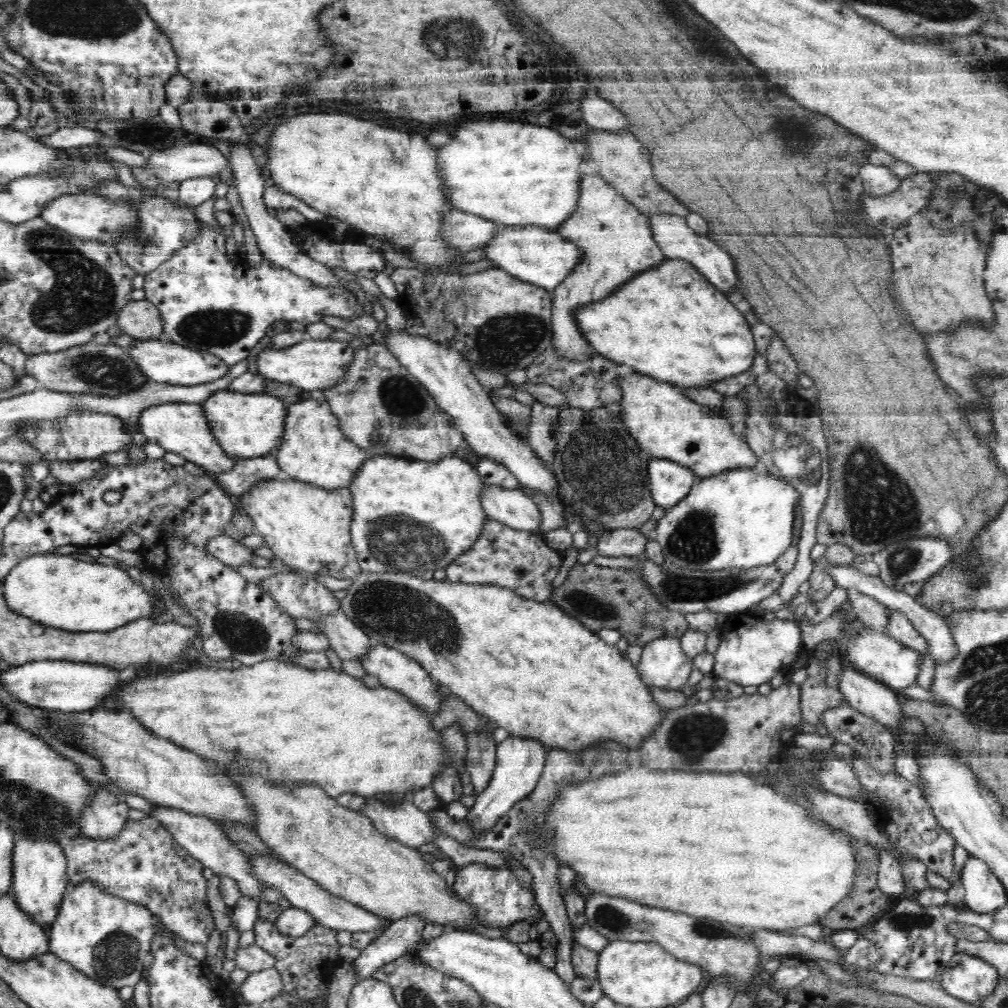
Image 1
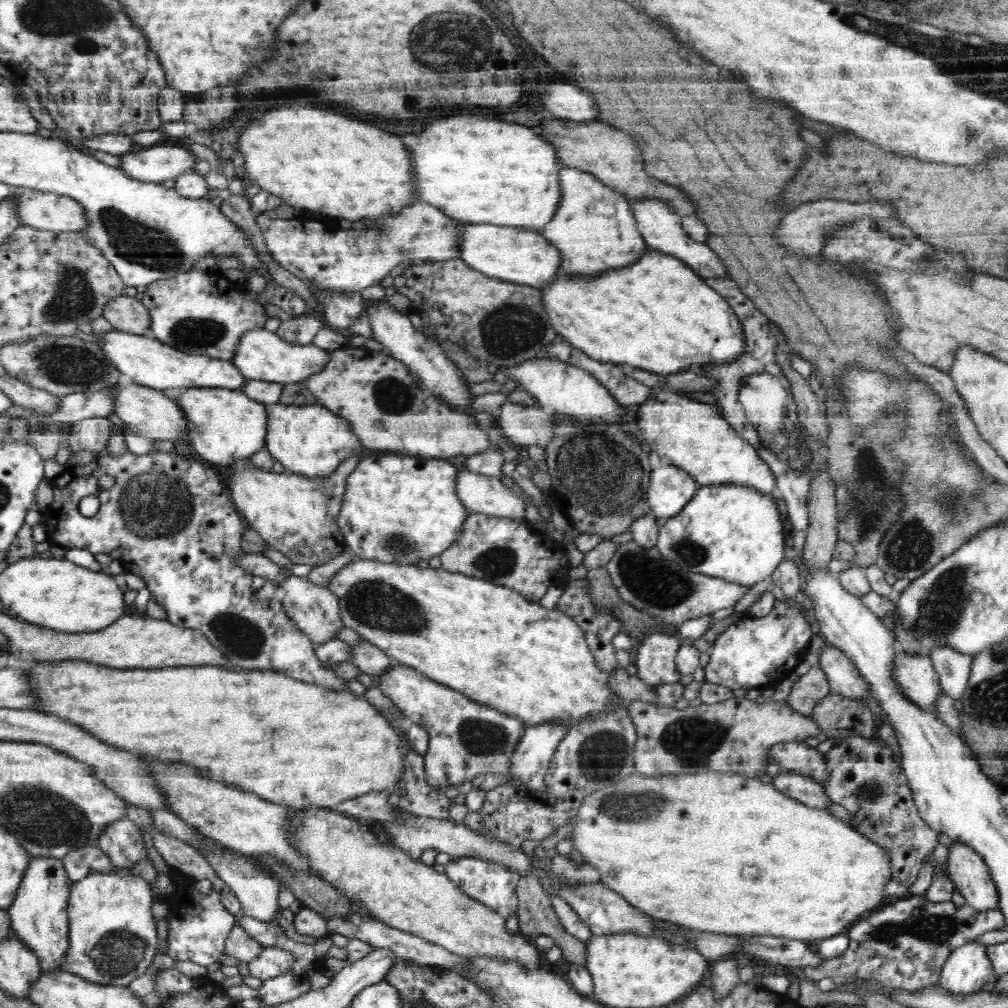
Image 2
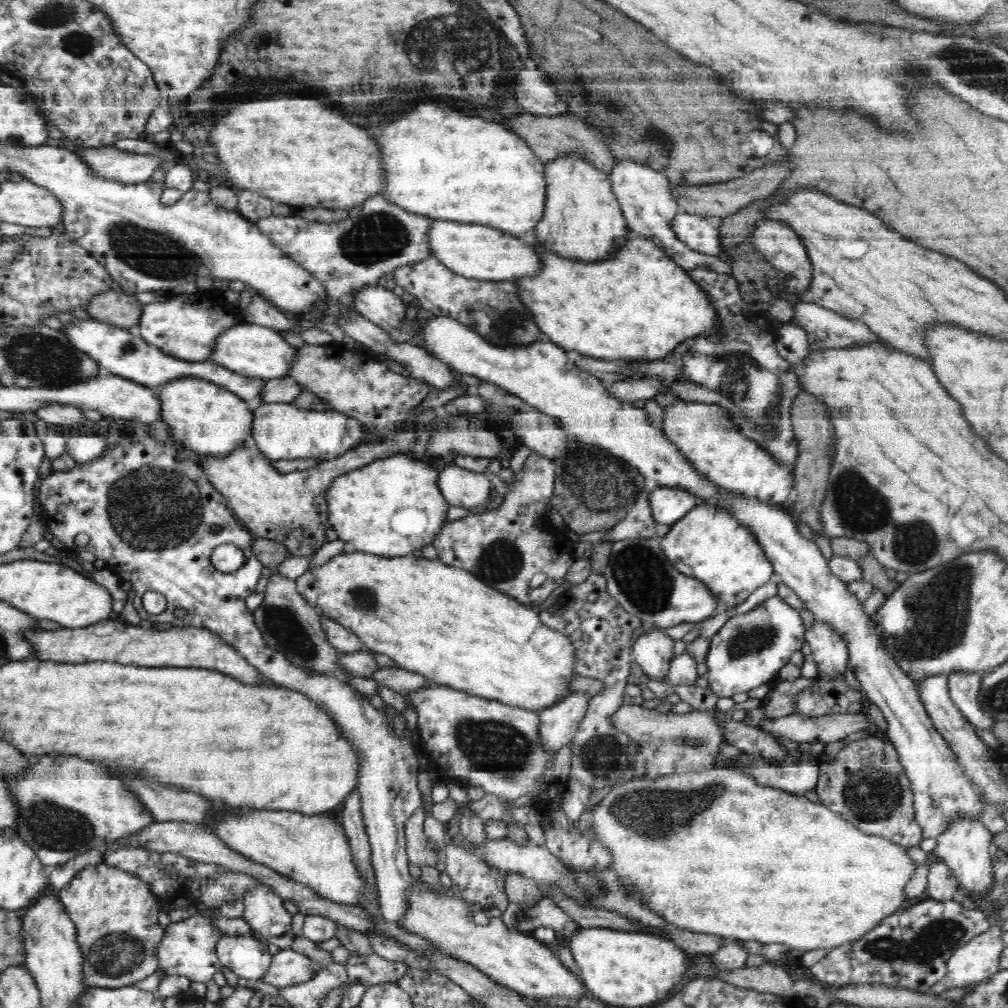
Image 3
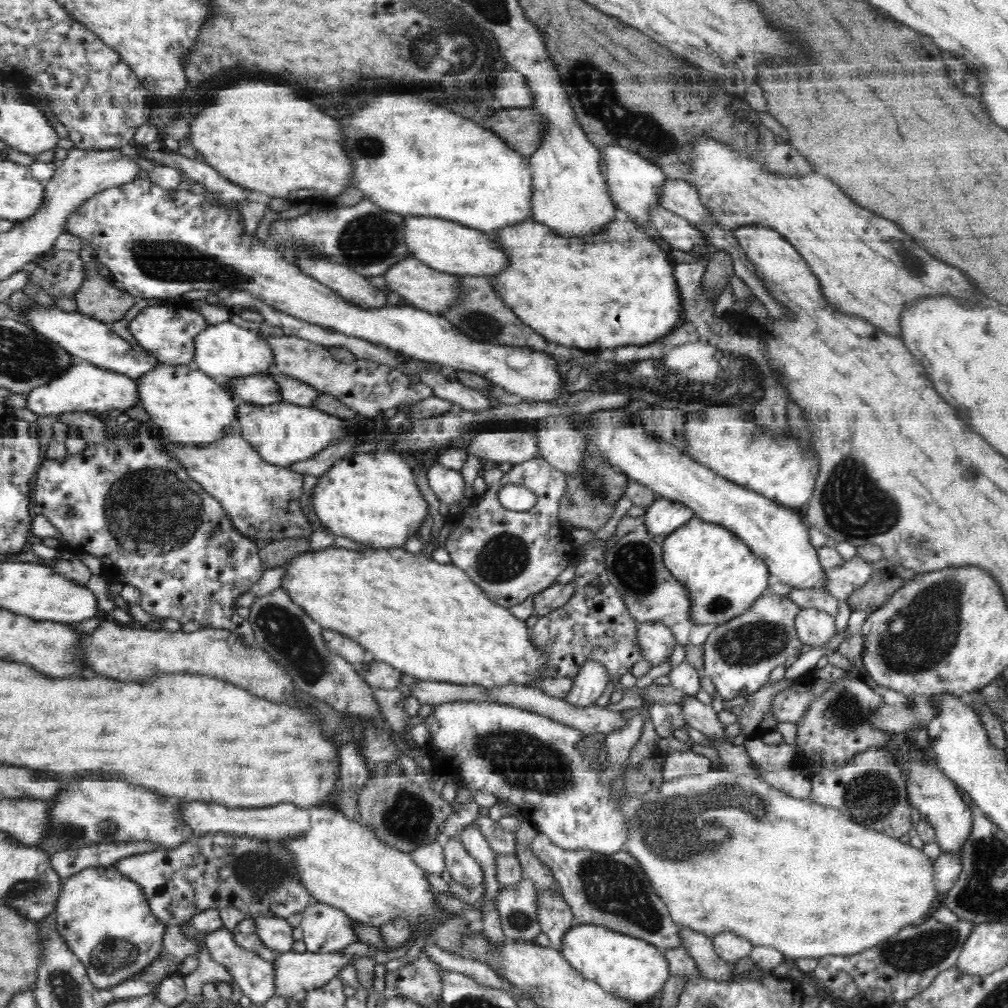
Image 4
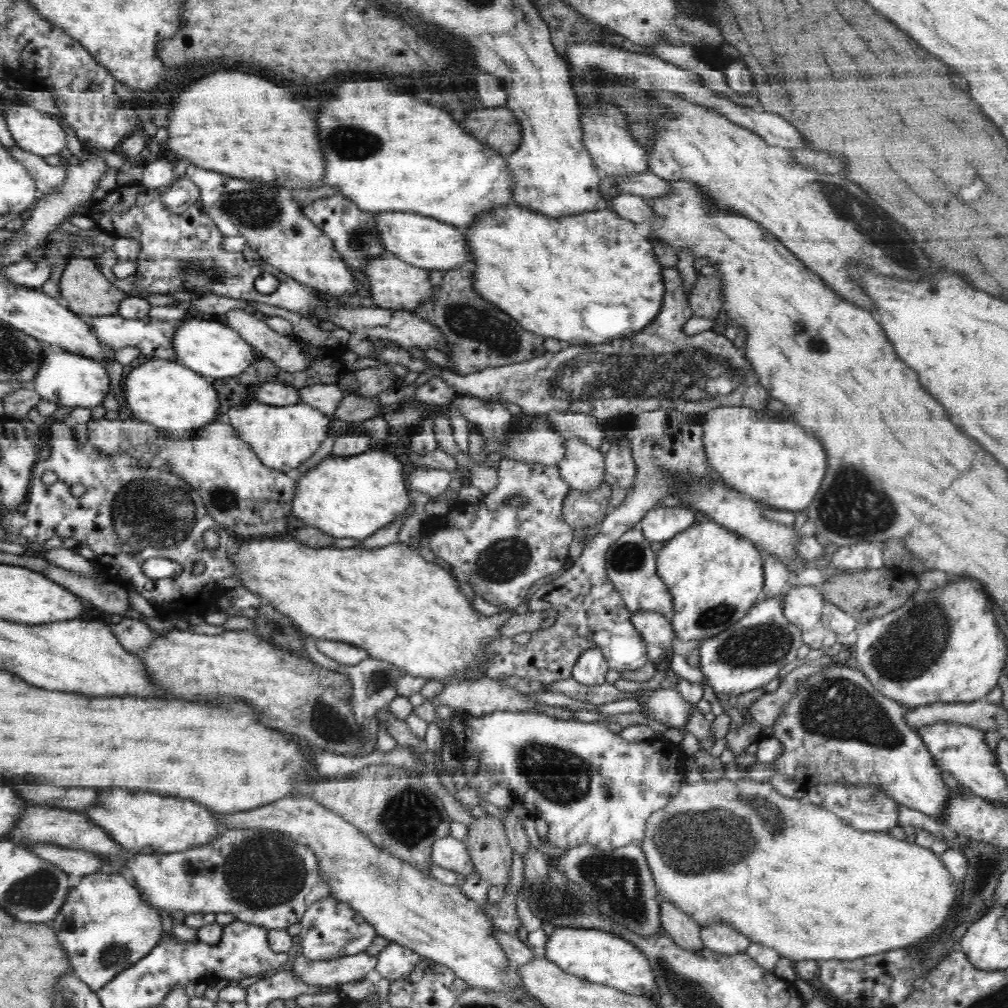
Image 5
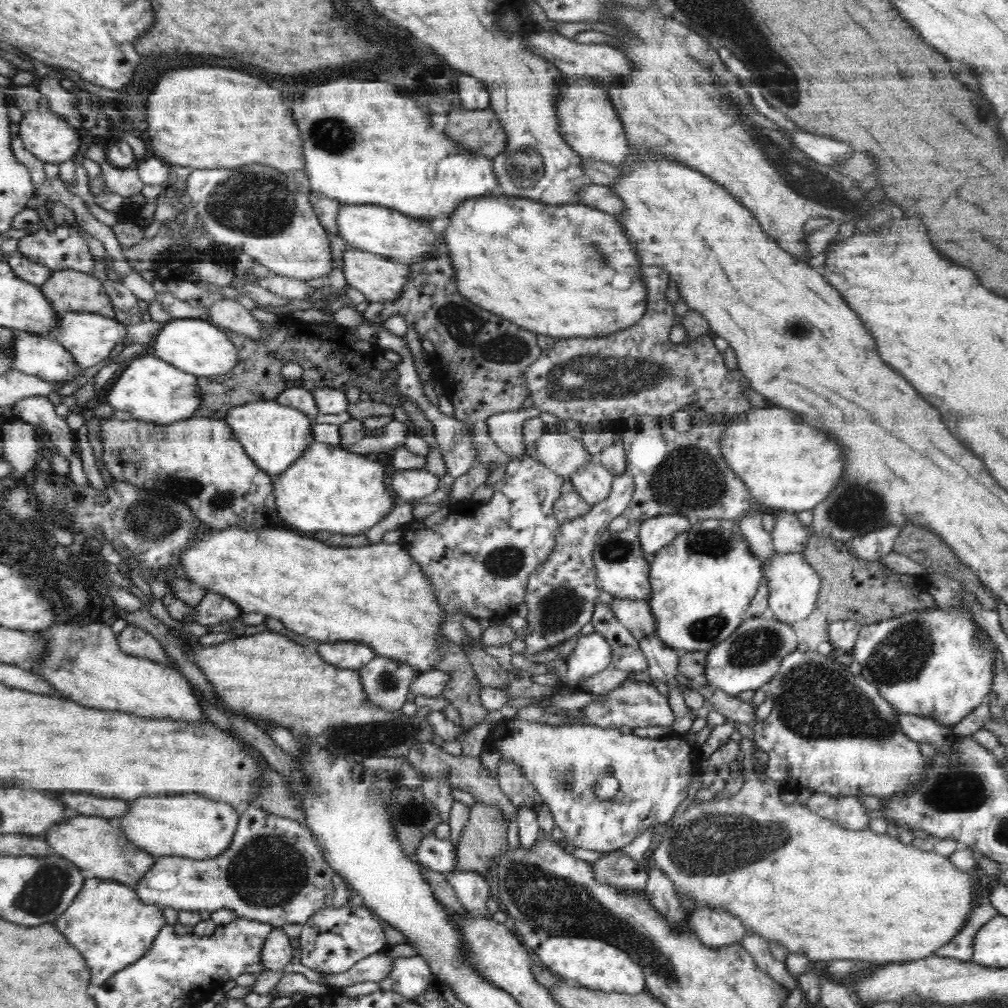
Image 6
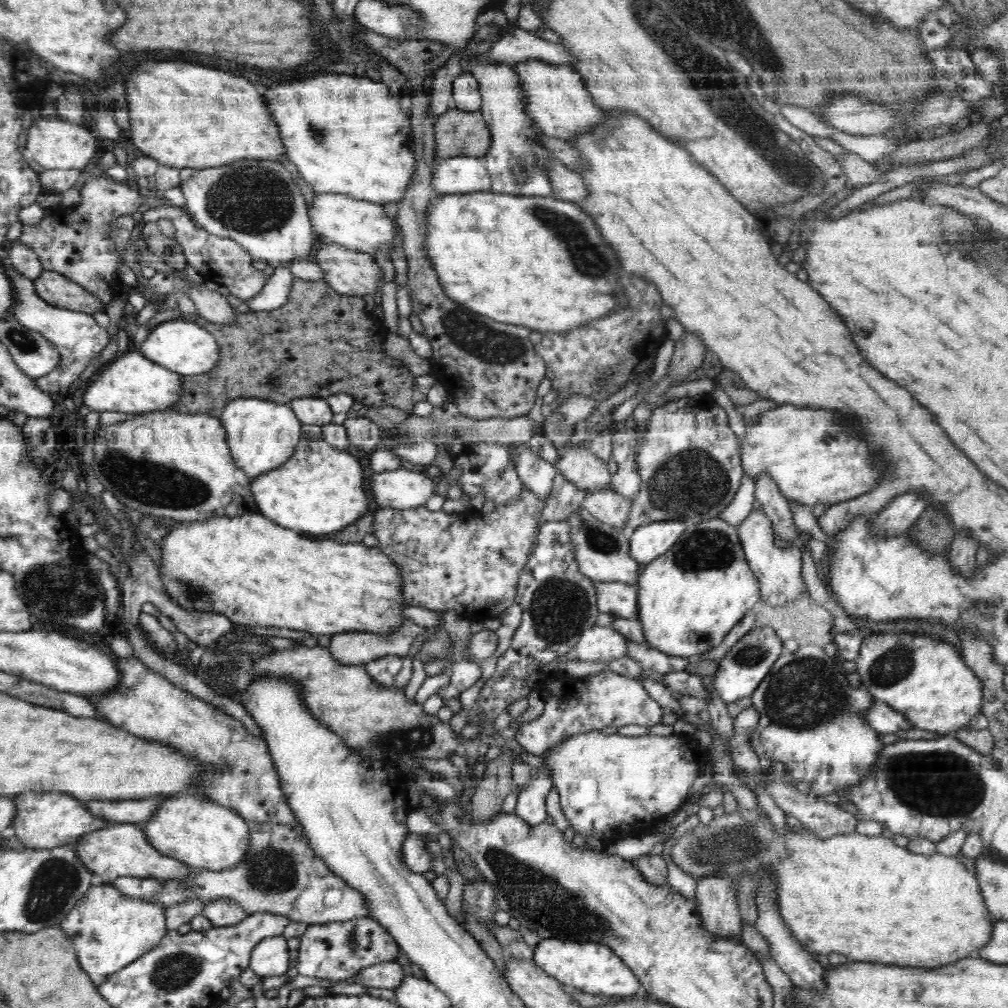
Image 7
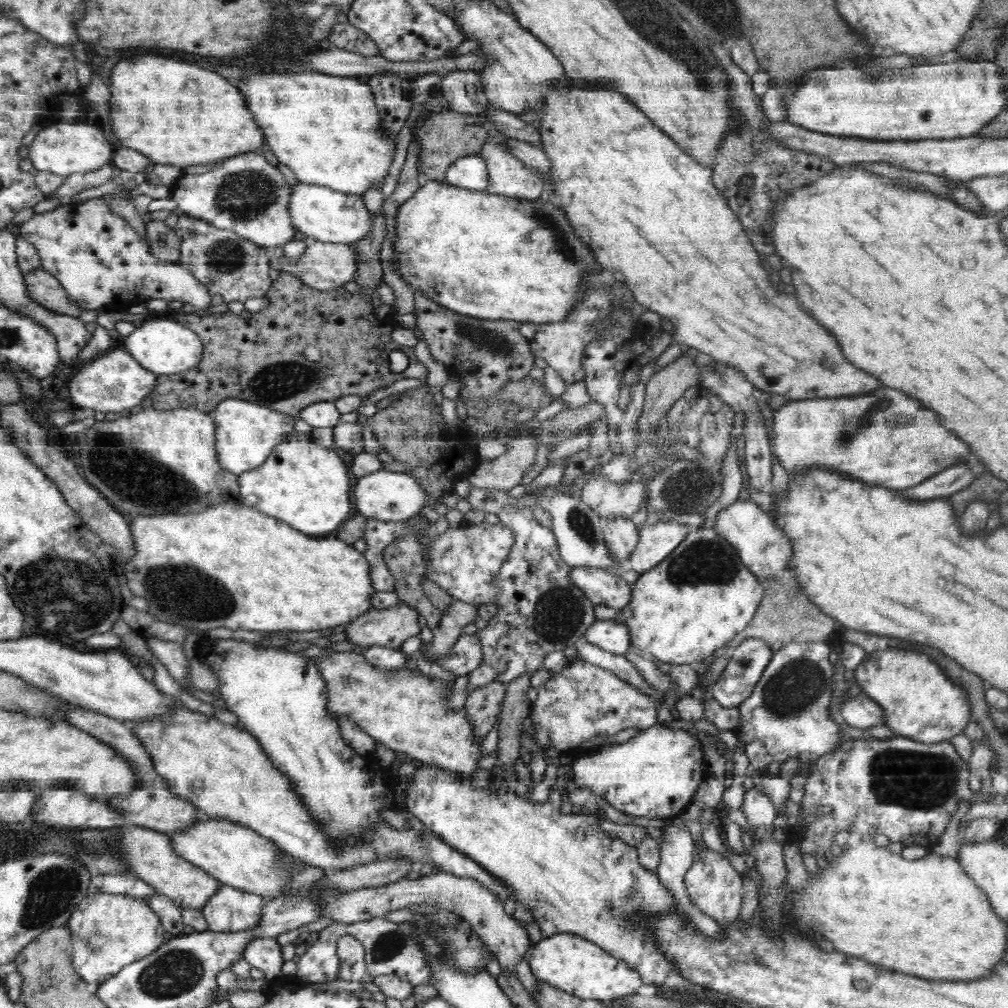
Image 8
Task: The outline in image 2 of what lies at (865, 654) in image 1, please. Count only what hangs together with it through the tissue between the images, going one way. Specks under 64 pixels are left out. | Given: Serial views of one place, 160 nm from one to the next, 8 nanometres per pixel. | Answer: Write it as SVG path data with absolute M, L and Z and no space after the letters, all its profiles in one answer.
M897 647L891 673L906 698L923 711L934 713L943 688L930 657L913 655Z

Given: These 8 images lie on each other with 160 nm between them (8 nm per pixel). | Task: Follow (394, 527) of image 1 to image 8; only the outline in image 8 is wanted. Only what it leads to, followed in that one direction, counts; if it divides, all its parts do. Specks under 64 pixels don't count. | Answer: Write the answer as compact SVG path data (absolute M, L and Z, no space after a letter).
M288 438L281 442L260 466L239 474L238 480L238 502L308 536L334 533L352 512L346 464L342 466L340 456L332 448L306 438Z

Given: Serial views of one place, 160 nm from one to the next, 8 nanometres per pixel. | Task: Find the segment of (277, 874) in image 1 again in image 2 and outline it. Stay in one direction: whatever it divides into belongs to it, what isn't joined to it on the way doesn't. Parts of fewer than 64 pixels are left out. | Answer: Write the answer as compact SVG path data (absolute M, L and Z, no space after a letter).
M350 912L348 918L328 918L328 930L332 933L342 934L348 938L357 938L366 945L372 945L375 948L387 948L392 951L395 956L395 963L404 960L415 962L420 966L439 966L440 968L453 972L458 976L466 979L466 968L463 968L463 957L457 954L452 954L449 950L437 944L428 942L422 937L412 933L407 933L396 928L388 926L380 920L369 920L369 918L360 918L359 914Z

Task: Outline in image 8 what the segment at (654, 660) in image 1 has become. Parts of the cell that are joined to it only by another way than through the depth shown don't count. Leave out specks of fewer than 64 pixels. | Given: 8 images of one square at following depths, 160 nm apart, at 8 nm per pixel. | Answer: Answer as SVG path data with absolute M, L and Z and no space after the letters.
M572 567L569 578L573 579L574 586L594 605L604 605L620 611L630 604L632 586L620 577L620 573Z

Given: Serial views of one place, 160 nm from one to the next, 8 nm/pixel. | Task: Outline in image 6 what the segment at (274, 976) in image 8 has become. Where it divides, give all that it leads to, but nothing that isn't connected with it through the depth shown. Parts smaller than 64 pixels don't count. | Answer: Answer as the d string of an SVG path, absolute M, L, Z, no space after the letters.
M274 928L261 950L265 969L270 970L270 972L284 970L286 964L292 960L292 950L288 935L284 933L282 928Z

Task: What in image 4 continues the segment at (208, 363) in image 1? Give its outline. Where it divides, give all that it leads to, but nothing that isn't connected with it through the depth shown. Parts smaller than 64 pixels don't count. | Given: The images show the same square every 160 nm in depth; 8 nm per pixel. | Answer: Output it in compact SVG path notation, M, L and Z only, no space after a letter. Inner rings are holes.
M34 305L29 307L24 313L24 318L26 318L28 327L32 327L40 334L53 340L66 352L72 353L72 356L78 361L87 362L133 379L145 376L149 370L156 368L160 364L150 351L144 350L139 345L132 348L128 341L116 335L112 331L112 324L102 323L78 311L68 312L60 310L55 305L51 307ZM268 373L231 377L226 382L230 382L225 387L231 391L238 402L254 403L260 406L282 402L278 383Z

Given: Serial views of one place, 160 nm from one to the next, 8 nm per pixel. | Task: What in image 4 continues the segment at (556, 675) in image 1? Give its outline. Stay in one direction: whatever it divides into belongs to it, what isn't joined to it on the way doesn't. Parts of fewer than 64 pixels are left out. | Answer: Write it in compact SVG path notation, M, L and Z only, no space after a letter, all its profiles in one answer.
M328 548L322 552L306 552L294 556L288 561L282 584L279 587L284 589L290 595L292 603L301 606L307 616L314 622L318 623L326 630L336 630L349 638L354 639L358 644L361 644L368 655L371 655L374 660L390 664L393 668L400 670L402 673L407 673L419 680L449 682L456 685L478 685L482 688L502 688L504 685L524 685L531 687L538 678L545 678L542 670L546 668L546 652L532 646L530 642L529 629L526 627L525 620L521 620L512 615L508 608L494 603L494 600L486 598L486 594L478 584L466 574L466 571L457 568L450 564L438 564L433 559L425 558L422 555L412 554L404 548L401 549L384 549L384 550L365 550L352 551L342 548Z

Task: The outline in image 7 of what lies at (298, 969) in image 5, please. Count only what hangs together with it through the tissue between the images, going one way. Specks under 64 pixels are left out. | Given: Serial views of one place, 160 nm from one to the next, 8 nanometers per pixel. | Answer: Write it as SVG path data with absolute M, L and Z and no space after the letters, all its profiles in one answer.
M378 962L362 968L356 976L356 983L362 986L395 990L405 974L397 962Z

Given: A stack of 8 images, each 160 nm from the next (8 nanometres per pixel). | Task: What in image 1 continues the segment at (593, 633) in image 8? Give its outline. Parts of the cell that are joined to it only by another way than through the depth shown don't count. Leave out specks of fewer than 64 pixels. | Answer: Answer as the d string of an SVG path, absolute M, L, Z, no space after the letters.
M502 735L497 746L495 769L488 786L476 796L476 803L469 808L469 814L466 821L472 824L472 829L476 835L492 828L496 820L503 814L506 814L516 802L523 801L537 786L545 765L546 749L536 740L526 740L524 737L512 737Z

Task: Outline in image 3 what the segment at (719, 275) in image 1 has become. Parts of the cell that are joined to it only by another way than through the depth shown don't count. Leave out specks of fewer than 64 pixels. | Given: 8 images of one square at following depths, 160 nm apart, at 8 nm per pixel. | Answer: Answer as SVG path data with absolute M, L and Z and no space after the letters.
M626 158L619 159L612 171L609 176L611 189L621 206L623 217L630 230L654 241L658 248L686 271L708 269L718 274L730 275L730 265L725 259L718 255L702 254L692 250L677 238L677 234L673 231L672 220L675 214L680 212L680 208L671 192L673 185L664 174Z

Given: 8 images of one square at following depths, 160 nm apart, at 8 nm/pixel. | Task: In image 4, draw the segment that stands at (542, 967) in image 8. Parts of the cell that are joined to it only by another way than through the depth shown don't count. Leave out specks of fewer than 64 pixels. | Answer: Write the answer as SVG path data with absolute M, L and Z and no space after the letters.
M575 924L566 931L559 952L586 979L596 982L604 991L623 1000L636 1000L636 1004L644 1004L644 1000L663 988L663 984L670 980L669 962L660 954L656 946L634 936L622 934L603 926L594 924Z

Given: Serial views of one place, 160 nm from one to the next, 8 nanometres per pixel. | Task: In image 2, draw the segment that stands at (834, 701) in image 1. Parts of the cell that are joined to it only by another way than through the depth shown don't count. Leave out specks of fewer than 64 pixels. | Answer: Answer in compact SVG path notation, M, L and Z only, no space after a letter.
M820 665L812 666L811 670L795 682L785 703L798 714L810 717L813 708L831 691L829 680Z

